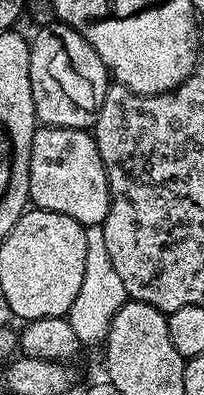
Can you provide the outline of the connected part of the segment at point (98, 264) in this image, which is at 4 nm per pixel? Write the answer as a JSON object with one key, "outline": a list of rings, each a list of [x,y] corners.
{"outline":[[[90,224],[86,227],[86,271],[82,273],[82,287],[78,290],[78,298],[74,298],[74,306],[70,306],[66,319],[74,326],[74,334],[82,342],[88,340],[107,341],[110,322],[114,314],[130,297],[126,286],[122,286],[122,277],[114,271],[114,262],[110,262],[110,253],[106,250],[106,234],[103,224]]]}

